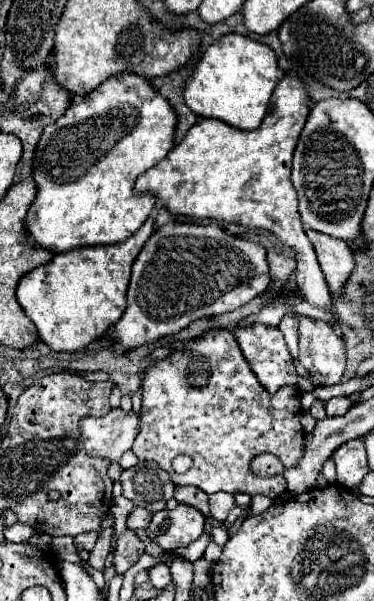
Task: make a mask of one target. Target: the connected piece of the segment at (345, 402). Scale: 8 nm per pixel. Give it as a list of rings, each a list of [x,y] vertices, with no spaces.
[[[334,397],[326,401],[326,415],[338,417],[338,415],[344,415],[350,407],[352,407],[352,401],[348,397]]]

